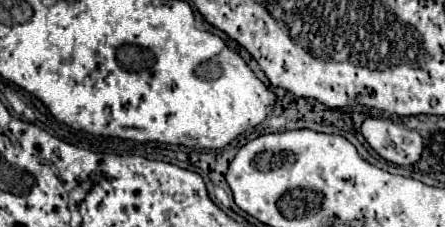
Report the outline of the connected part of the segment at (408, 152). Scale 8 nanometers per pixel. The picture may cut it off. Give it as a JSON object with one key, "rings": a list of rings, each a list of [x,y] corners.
{"rings":[[[369,117],[361,125],[369,147],[395,165],[413,165],[423,151],[421,135],[401,122]]]}

